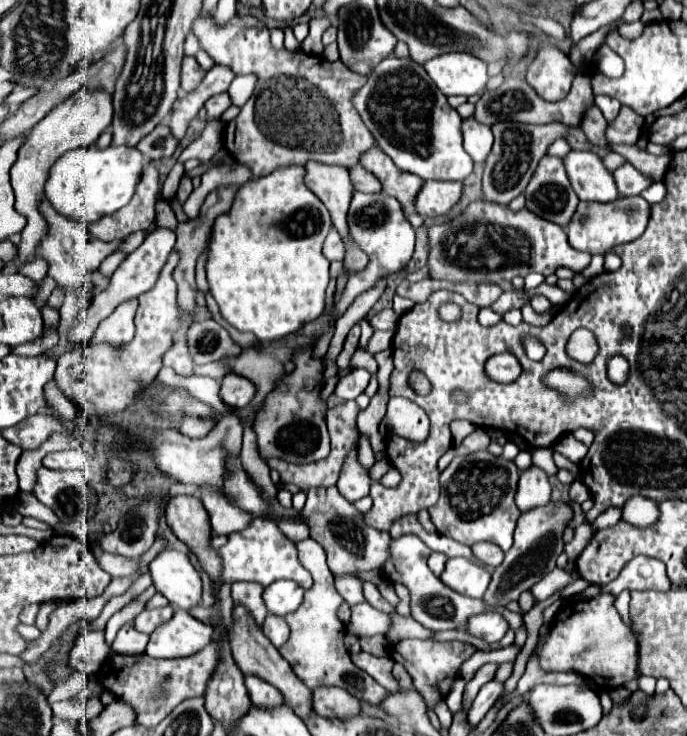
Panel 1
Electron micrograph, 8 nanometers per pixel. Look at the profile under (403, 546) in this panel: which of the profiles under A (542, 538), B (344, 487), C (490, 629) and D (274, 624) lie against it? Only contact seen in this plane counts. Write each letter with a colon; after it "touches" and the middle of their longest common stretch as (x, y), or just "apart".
A: touches (487, 603)
B: apart
C: touches (475, 615)
D: apart

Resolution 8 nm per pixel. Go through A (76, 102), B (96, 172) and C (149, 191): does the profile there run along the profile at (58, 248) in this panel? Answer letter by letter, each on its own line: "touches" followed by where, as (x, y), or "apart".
A: touches (44, 223)
B: touches (64, 217)
C: touches (101, 239)

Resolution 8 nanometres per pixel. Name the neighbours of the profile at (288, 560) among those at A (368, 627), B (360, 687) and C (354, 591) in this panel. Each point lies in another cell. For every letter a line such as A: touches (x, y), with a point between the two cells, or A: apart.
A: apart
B: touches (303, 566)
C: apart

